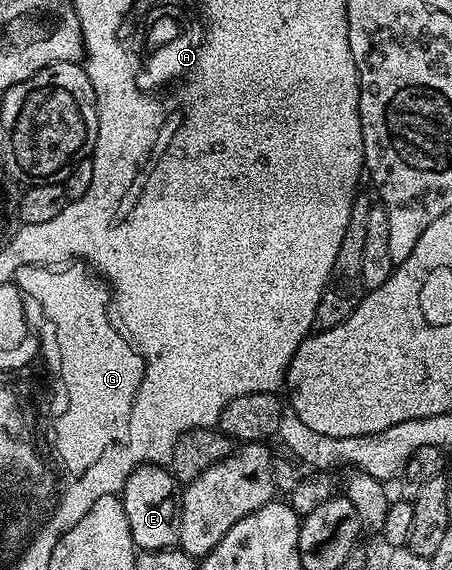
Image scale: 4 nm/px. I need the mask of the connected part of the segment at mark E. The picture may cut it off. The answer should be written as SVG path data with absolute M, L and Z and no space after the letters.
M140 464L129 470L128 478L124 481L122 501L126 508L126 520L130 520L130 536L137 551L170 550L179 543L178 481L170 469L160 464Z

